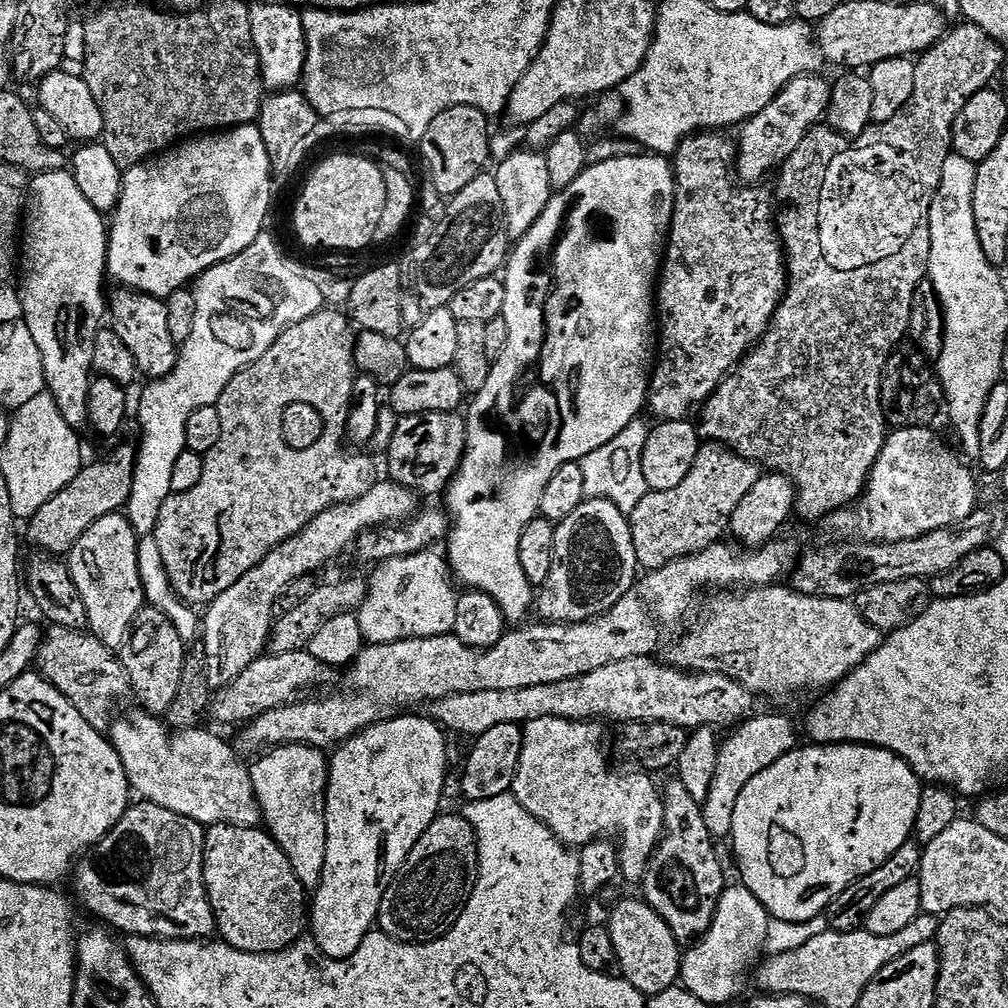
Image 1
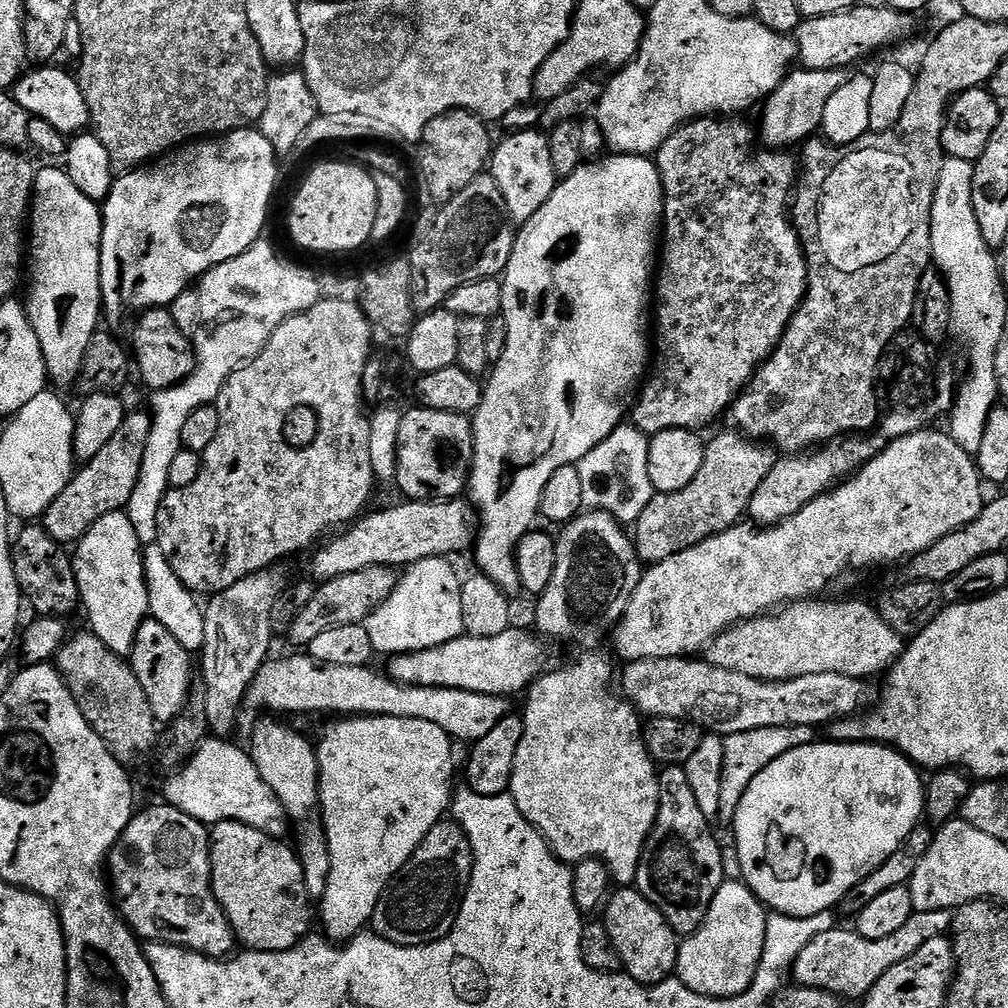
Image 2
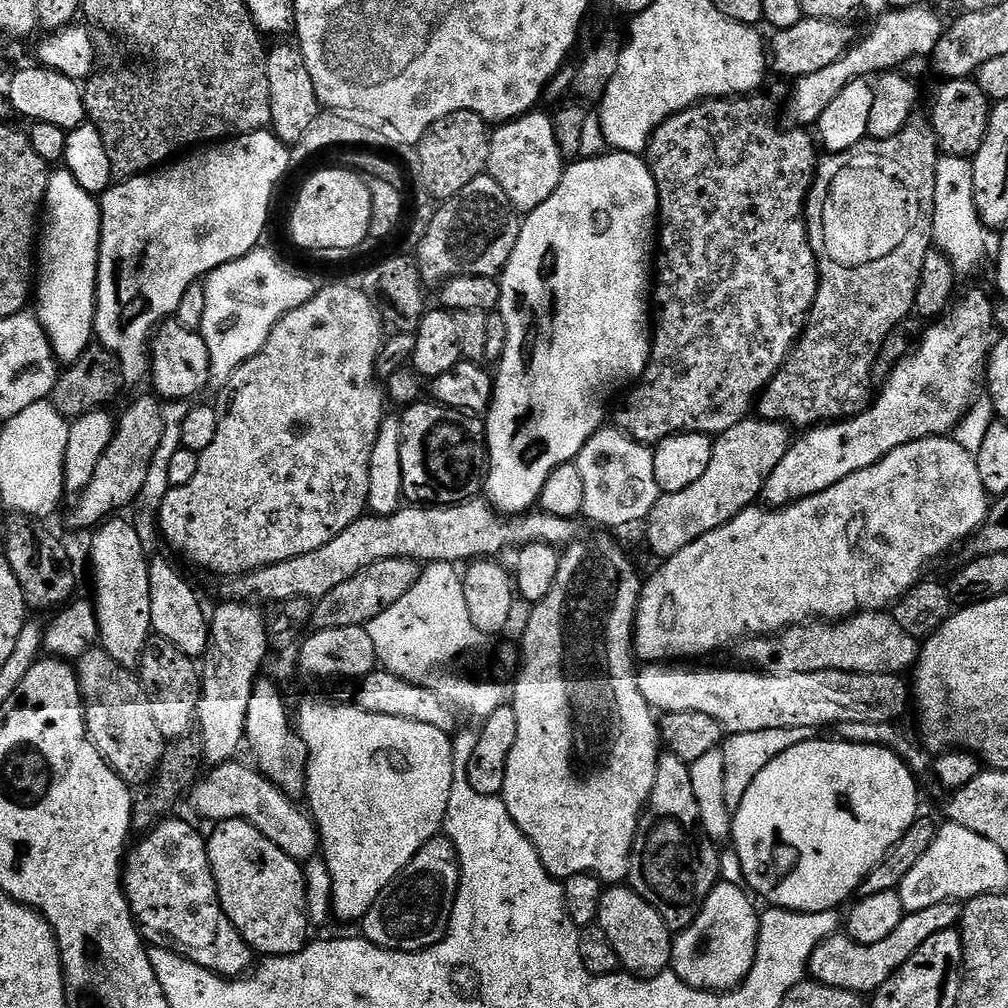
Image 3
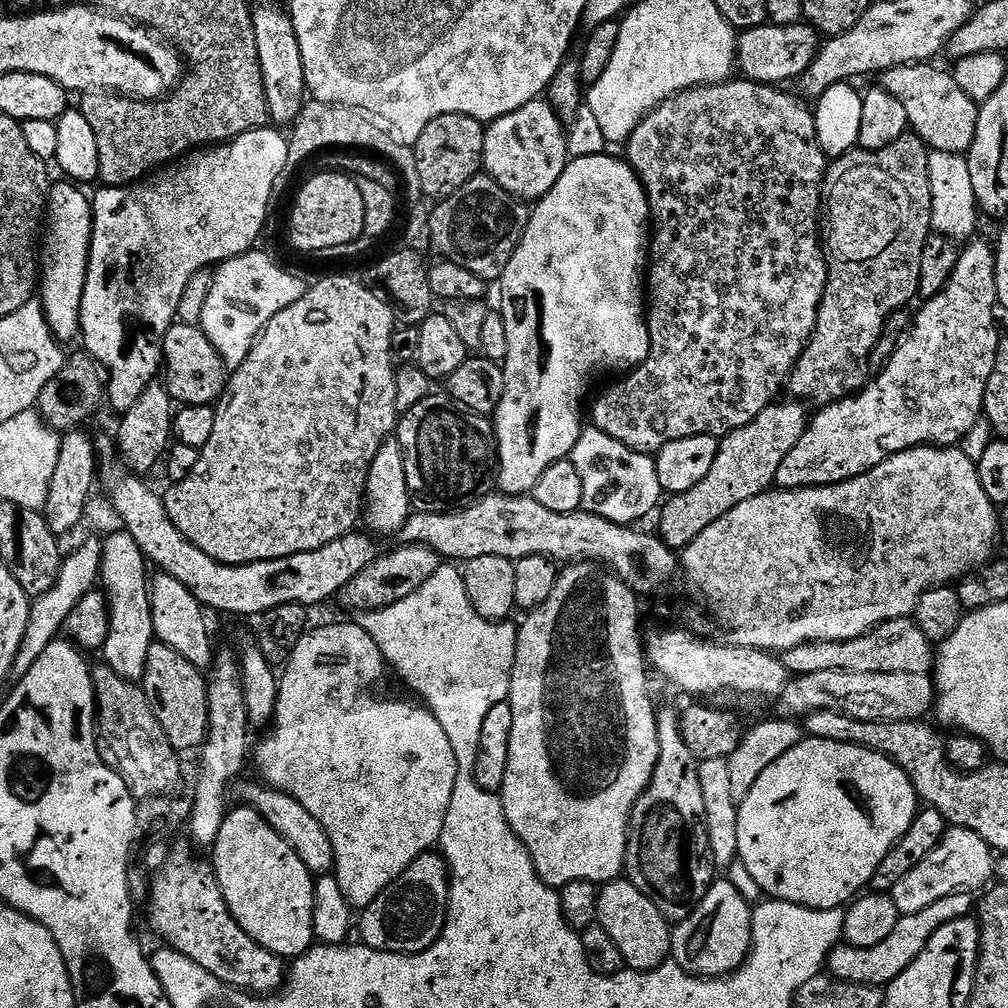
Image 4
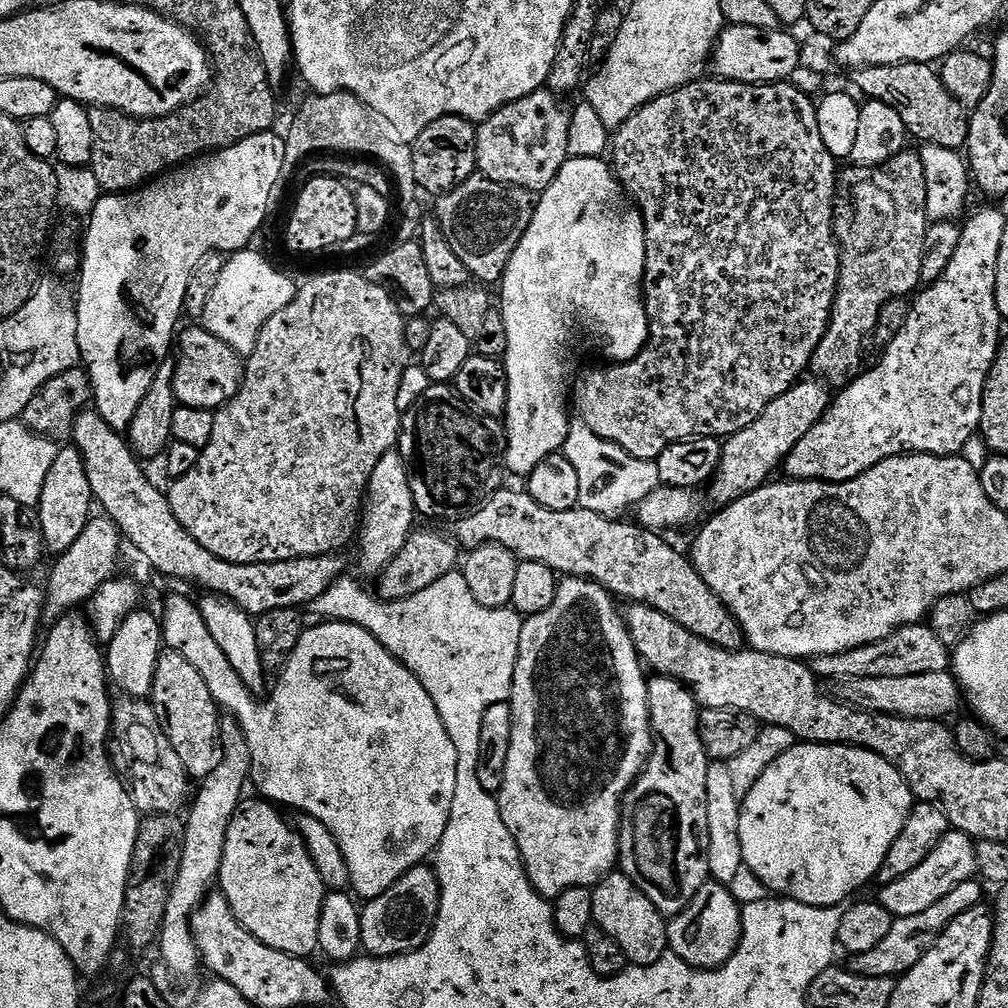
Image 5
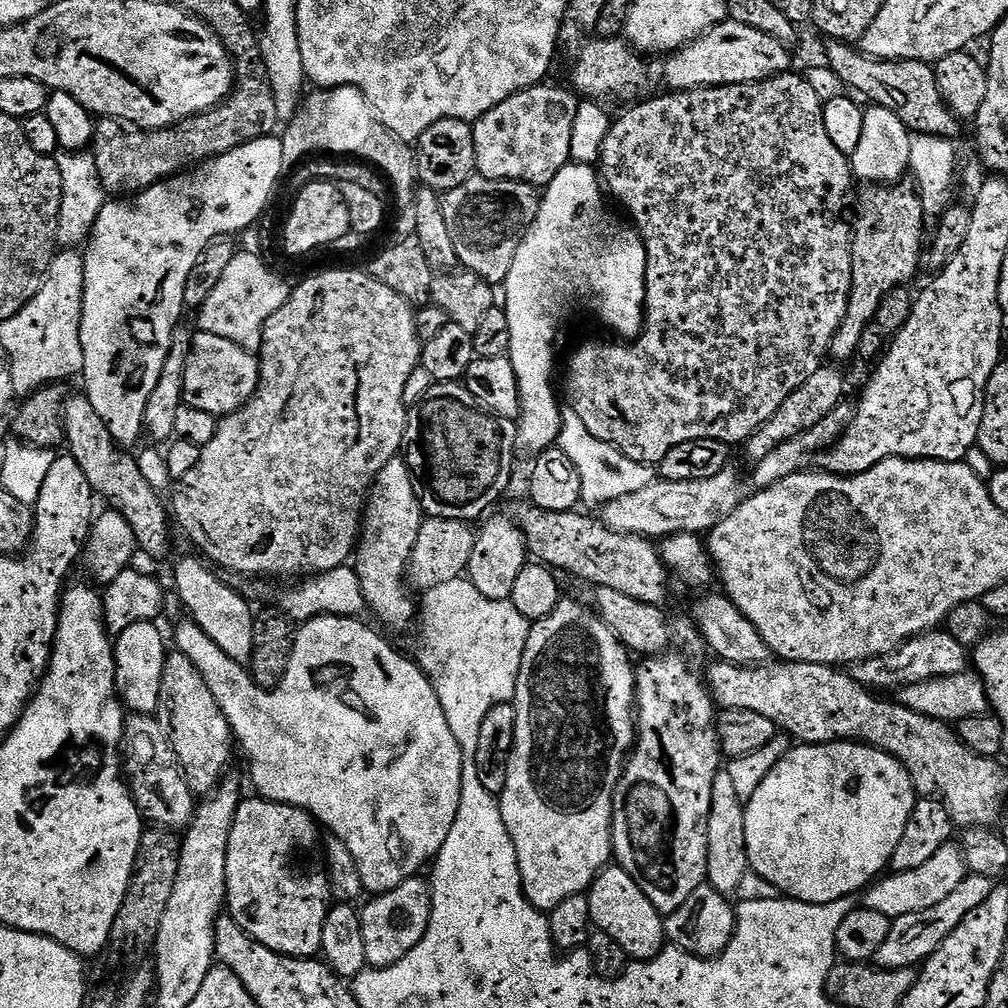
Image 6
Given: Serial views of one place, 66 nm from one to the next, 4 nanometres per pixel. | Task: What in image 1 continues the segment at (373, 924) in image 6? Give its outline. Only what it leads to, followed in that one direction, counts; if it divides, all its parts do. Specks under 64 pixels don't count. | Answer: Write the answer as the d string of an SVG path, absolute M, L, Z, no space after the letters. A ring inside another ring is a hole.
M441 814L435 822L418 838L414 850L410 850L408 860L400 867L398 878L389 883L380 907L379 931L403 944L414 944L436 940L444 936L458 922L462 910L468 905L470 894L476 885L476 875L480 869L480 855L476 845L476 832L472 823L463 815L447 816Z

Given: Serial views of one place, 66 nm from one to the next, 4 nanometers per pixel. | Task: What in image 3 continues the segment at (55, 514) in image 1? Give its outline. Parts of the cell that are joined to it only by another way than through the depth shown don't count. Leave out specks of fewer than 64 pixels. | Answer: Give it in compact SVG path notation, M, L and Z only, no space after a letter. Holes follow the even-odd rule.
M155 395L140 396L116 420L116 432L106 446L98 466L94 466L94 478L75 497L76 505L68 512L68 524L72 528L95 529L113 514L120 514L127 504L136 504L140 491L146 486L146 474L154 462L154 454L160 449L164 433L164 409Z

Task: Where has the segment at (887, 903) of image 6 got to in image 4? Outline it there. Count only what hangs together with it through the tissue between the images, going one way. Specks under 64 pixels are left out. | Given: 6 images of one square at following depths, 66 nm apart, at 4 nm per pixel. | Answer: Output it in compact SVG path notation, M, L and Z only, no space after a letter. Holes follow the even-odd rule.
M949 827L942 842L938 842L933 852L892 888L890 895L901 916L918 914L918 910L934 906L938 898L946 898L955 892L983 889L993 879L995 870L994 849L985 840L978 838L974 830Z

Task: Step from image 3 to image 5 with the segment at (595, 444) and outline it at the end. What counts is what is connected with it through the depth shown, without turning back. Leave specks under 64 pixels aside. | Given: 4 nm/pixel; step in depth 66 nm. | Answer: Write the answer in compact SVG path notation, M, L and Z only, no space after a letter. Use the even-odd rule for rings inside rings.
M576 418L568 425L568 437L564 443L562 454L570 458L574 471L578 474L579 507L594 510L594 514L620 518L627 508L635 509L637 505L661 487L658 466L651 460L634 458L609 440L598 438L590 426Z

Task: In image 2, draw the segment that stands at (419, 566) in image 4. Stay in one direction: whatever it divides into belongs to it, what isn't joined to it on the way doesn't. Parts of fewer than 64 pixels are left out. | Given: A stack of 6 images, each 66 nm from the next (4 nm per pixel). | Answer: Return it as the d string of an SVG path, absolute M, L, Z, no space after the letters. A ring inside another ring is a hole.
M367 568L366 570L354 570L354 574L342 574L342 578L323 581L317 587L314 598L302 614L294 622L292 629L286 633L286 640L293 644L293 649L307 649L318 638L318 634L326 634L326 630L334 630L338 626L354 626L363 624L370 613L390 594L396 586L397 573L390 568Z

